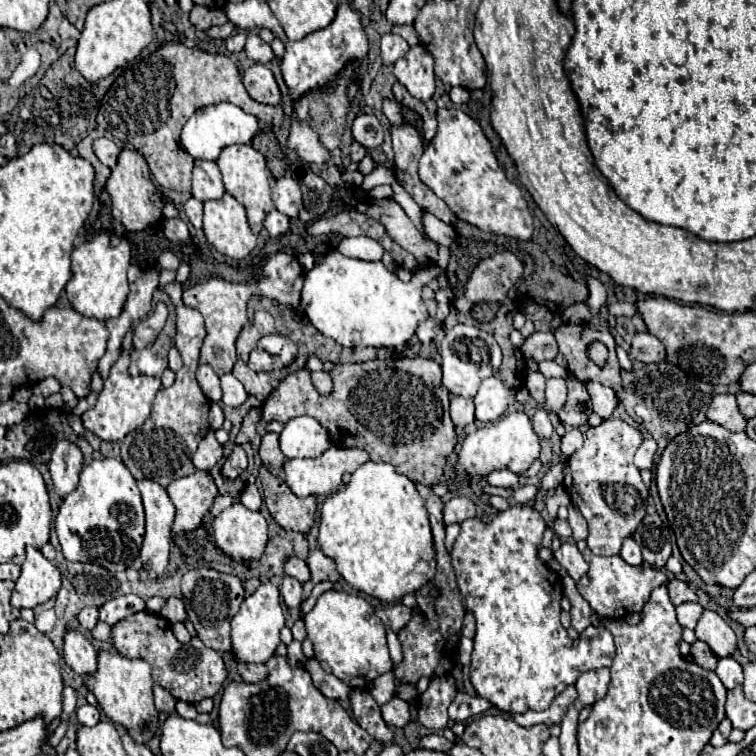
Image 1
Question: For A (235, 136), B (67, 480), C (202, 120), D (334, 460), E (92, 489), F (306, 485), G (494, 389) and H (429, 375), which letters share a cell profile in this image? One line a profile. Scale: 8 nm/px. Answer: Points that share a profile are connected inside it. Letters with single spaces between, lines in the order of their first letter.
A C
B
D F
E
G
H

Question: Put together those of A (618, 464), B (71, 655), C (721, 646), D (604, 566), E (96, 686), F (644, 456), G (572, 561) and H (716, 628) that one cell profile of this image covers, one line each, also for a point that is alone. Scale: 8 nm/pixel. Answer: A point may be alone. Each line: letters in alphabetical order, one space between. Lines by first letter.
A
B
C H
D
E
F
G

